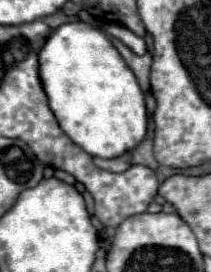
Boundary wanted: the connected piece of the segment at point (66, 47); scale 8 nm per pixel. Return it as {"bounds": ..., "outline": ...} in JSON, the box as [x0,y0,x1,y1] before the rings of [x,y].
{"bounds":[39,22,145,158],"outline":[[[85,22],[59,26],[41,48],[39,64],[41,82],[59,126],[87,154],[99,158],[119,158],[145,140],[145,94],[133,70],[113,48],[103,30]]]}

